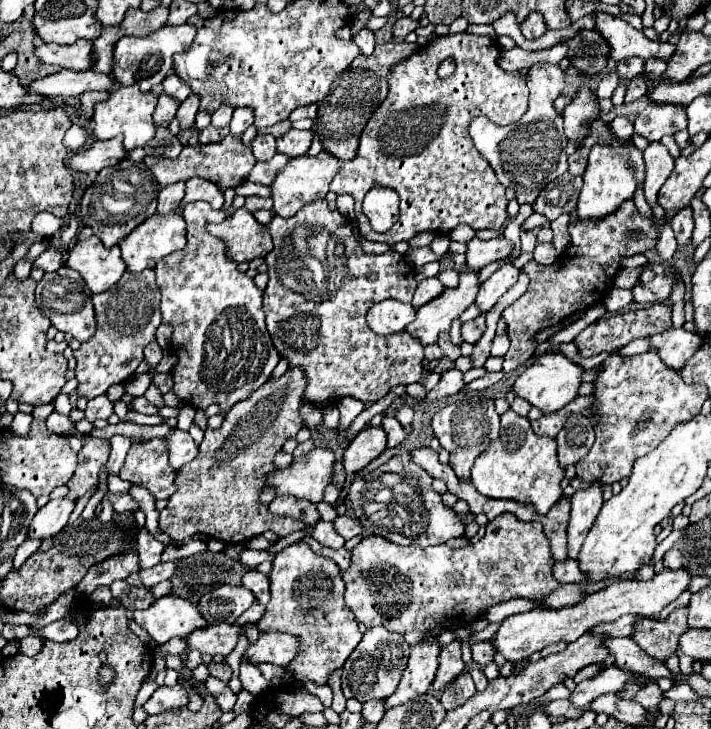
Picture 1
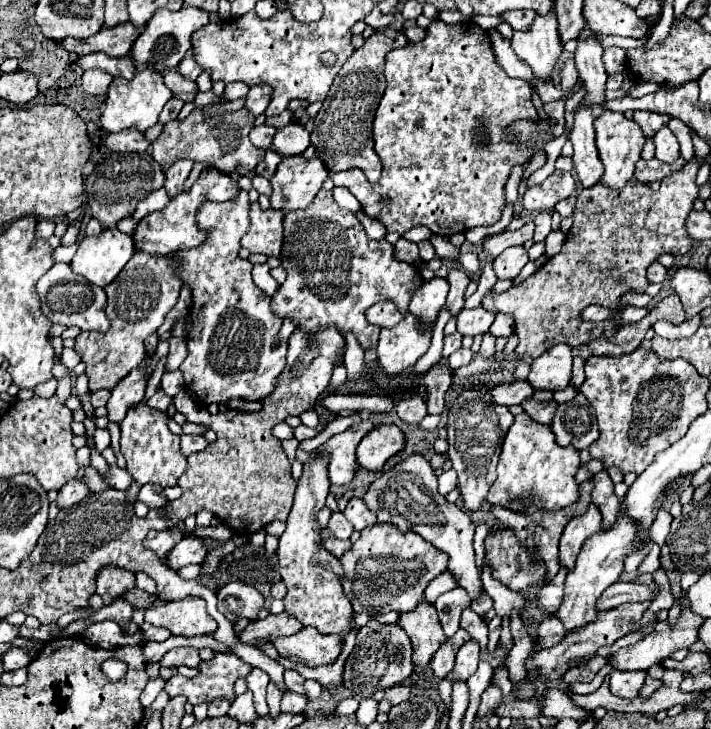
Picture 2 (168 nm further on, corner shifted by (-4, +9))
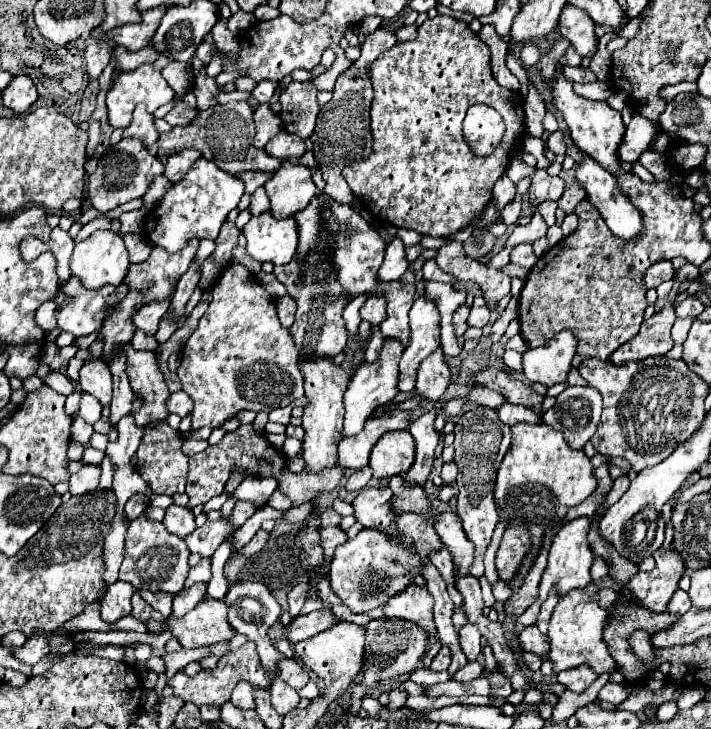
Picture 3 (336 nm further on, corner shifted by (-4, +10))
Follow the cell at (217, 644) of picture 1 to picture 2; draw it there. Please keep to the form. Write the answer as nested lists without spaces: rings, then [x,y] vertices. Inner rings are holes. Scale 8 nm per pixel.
[[[280,613],[280,615],[268,615],[256,623],[250,623],[244,633],[238,637],[240,643],[252,643],[254,639],[276,639],[282,635],[292,635],[298,633],[300,629],[304,629],[304,625],[300,621],[296,621],[296,617],[288,615],[288,613]]]

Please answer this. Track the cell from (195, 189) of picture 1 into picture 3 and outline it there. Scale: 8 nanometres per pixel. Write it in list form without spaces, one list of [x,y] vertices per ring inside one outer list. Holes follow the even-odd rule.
[[[198,158],[192,170],[180,182],[176,182],[160,203],[149,211],[144,236],[154,246],[164,248],[166,252],[178,252],[186,248],[192,238],[214,240],[220,232],[220,226],[226,222],[228,212],[238,206],[242,194],[244,184],[236,176],[216,168],[216,164],[206,158]]]

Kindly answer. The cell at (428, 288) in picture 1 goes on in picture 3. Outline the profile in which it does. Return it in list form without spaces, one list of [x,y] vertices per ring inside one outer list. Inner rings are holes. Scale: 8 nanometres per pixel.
[[[420,296],[410,308],[410,342],[400,360],[400,392],[412,392],[418,364],[440,346],[440,312],[436,300]]]

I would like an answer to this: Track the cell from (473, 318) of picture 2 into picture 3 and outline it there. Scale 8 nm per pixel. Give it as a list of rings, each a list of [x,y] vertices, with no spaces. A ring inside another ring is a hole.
[[[472,306],[472,310],[470,310],[470,316],[468,316],[468,326],[484,328],[484,326],[488,324],[488,320],[490,320],[490,310],[488,310],[486,306],[482,306],[482,308],[476,308],[476,306]]]

